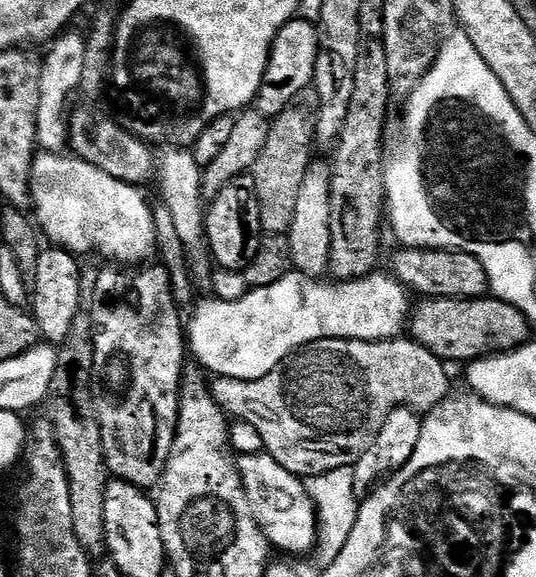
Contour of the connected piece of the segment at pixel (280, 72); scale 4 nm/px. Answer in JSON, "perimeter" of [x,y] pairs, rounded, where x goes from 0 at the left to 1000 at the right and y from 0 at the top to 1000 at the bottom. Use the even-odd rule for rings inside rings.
{"perimeter":[[[549,31],[535,36],[521,52],[509,83],[502,88],[502,113],[494,123],[494,139],[476,175],[478,192],[513,205],[541,180],[549,179],[571,158],[591,125],[591,95],[601,95],[599,64],[590,40]]]}

